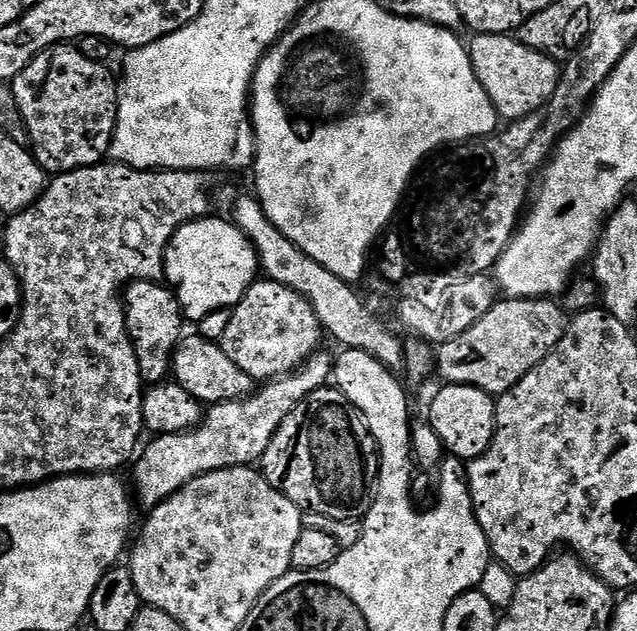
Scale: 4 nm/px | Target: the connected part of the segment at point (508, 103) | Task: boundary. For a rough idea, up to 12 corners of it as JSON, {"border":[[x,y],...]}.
{"border":[[515,35],[467,45],[474,74],[511,122],[554,94],[561,65]]}

